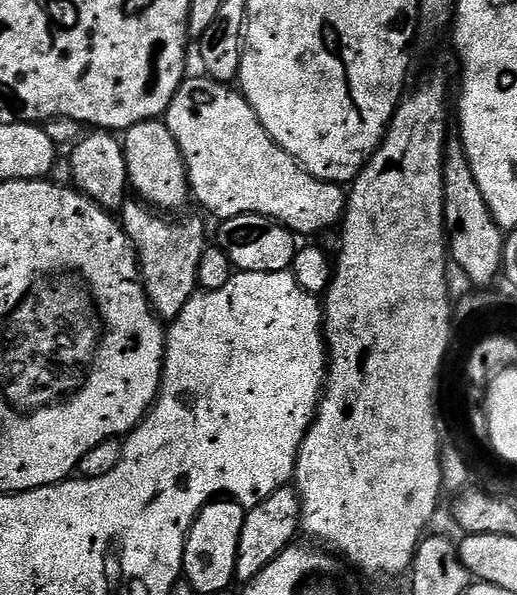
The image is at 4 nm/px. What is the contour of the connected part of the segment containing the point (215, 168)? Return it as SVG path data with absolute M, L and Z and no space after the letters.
M208 77L186 78L175 93L163 122L171 129L185 158L189 174L189 190L217 221L234 219L240 215L262 215L289 228L294 236L320 236L342 222L347 195L338 184L325 183L292 159L263 129L259 117L251 109L240 90Z

